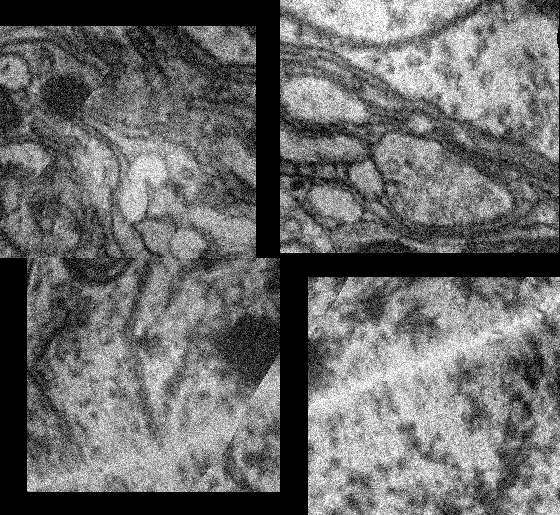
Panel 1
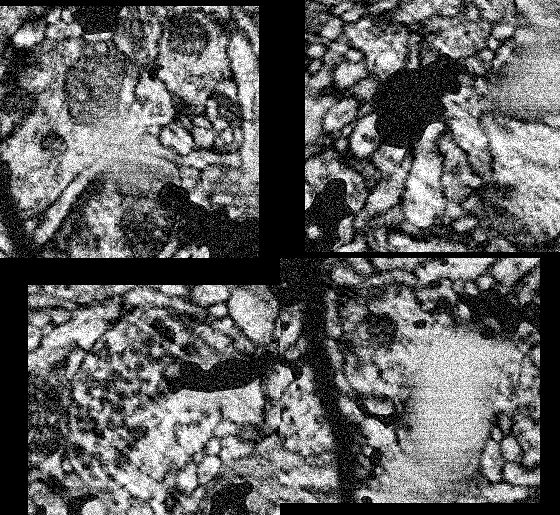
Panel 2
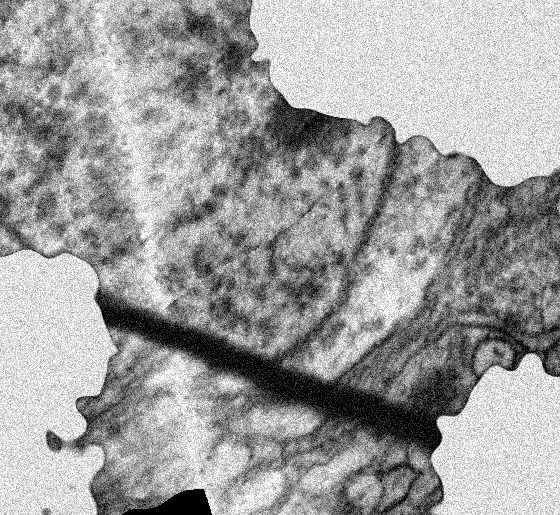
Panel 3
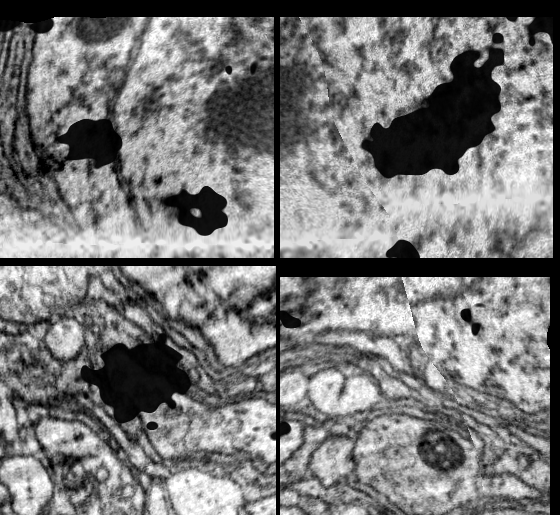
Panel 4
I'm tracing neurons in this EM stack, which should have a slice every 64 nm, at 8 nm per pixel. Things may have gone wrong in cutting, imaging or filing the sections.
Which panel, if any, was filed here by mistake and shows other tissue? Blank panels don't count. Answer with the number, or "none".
2

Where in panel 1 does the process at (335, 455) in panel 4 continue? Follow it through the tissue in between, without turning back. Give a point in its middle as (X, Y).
(368, 181)

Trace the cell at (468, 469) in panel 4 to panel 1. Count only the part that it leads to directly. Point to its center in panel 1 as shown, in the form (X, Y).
(425, 183)

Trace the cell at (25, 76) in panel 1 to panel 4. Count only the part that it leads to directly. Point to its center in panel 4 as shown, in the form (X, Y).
(65, 339)

